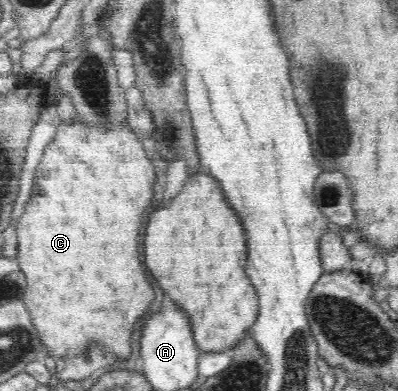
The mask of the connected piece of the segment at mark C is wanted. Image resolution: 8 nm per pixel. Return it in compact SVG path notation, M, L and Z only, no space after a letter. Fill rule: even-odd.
M78 120L76 124L62 124L58 126L58 131L52 142L46 146L44 156L36 168L34 174L34 186L32 186L32 194L30 194L30 202L28 202L28 212L32 216L30 222L26 222L26 216L22 216L18 220L16 228L16 240L18 241L18 260L19 270L24 273L26 279L26 290L23 303L29 310L31 322L37 332L37 336L42 343L43 349L47 356L71 357L75 354L87 356L87 352L92 345L104 342L104 351L116 354L118 358L128 358L132 352L132 332L134 332L134 324L138 322L138 318L148 310L152 300L154 300L154 290L150 288L148 276L144 272L142 260L140 260L140 238L142 238L142 212L146 212L146 208L150 206L150 200L154 198L154 180L158 180L154 172L154 166L148 154L144 150L140 142L140 138L136 135L132 128L126 124L118 124L114 128L106 126L88 126L82 120Z

